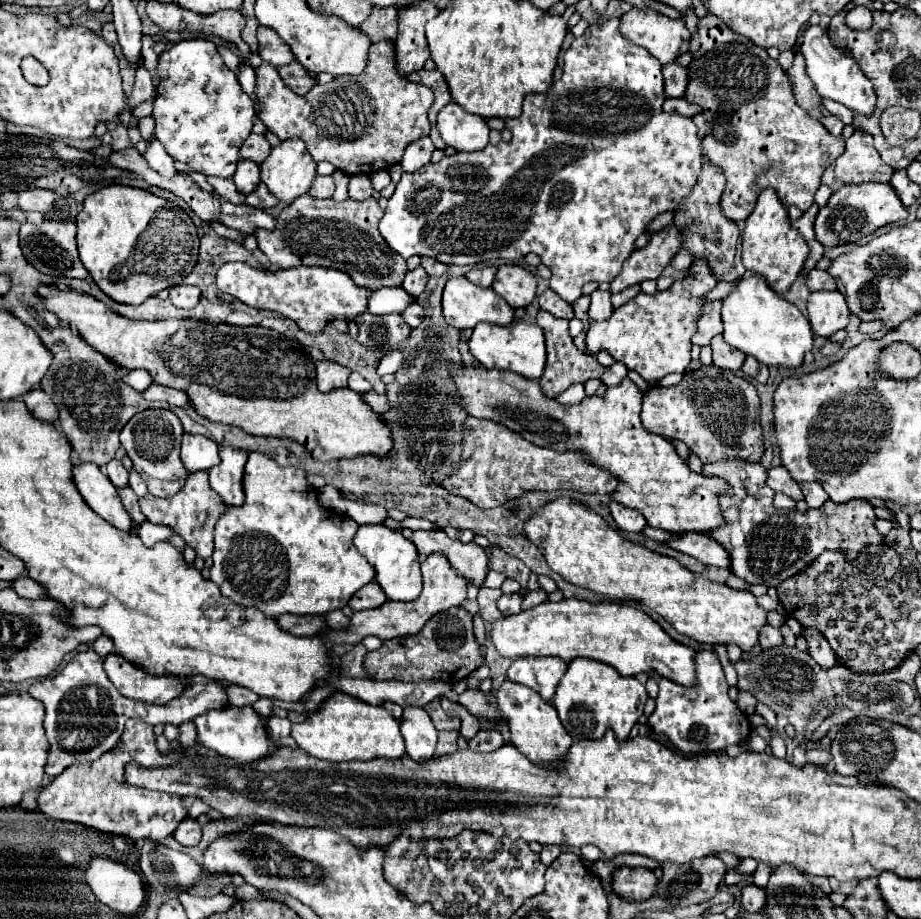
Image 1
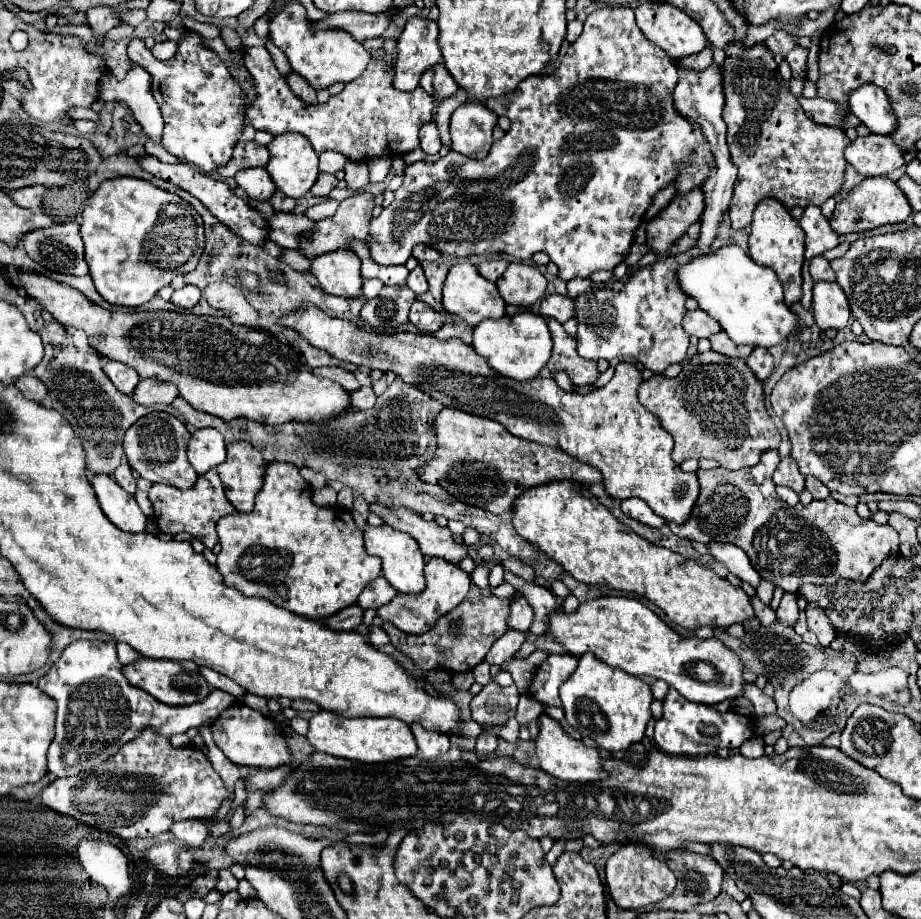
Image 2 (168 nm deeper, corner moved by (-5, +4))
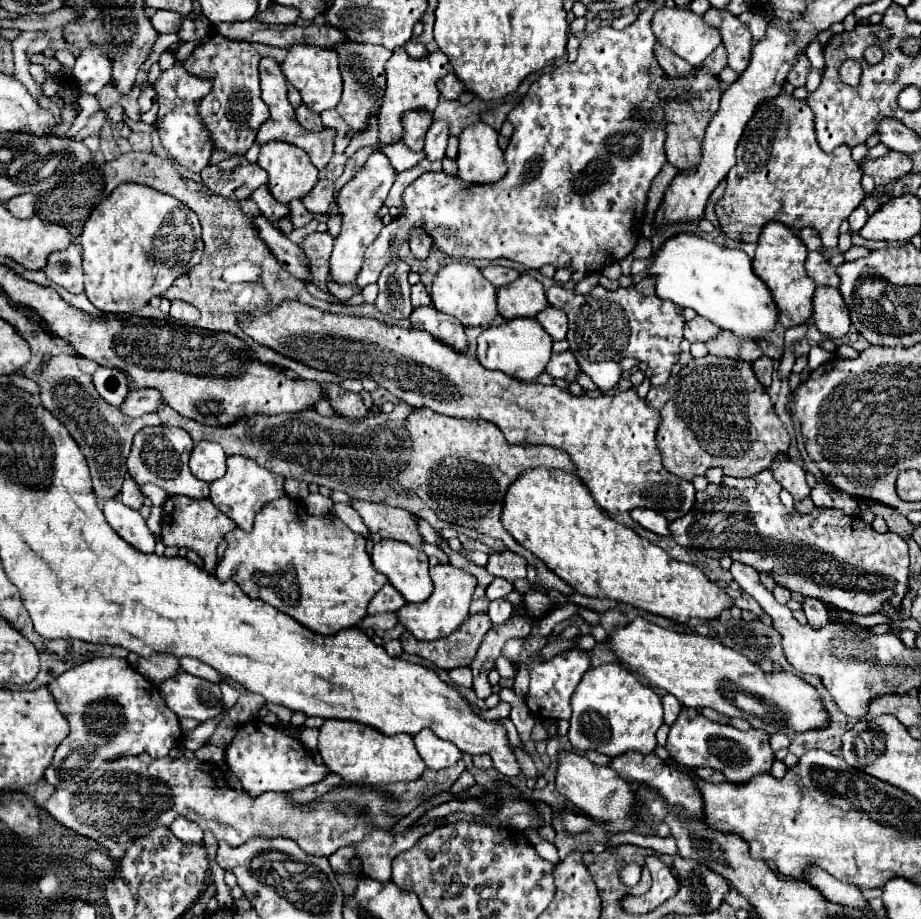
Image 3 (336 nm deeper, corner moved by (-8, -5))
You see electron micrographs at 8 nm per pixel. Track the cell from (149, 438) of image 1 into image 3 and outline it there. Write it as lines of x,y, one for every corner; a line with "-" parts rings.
164,425
146,427
146,429
138,431
134,437
132,451
126,461
128,473
138,485
154,483
154,485
162,487
168,495
188,495
194,499
208,497
210,485
204,481
198,481
188,467
188,457
192,453
192,447
194,447
194,441
188,437
188,433
184,429
164,427

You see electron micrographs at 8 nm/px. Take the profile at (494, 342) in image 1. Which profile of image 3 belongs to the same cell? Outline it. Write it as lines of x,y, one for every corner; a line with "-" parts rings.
518,317
504,325
488,327
478,337
478,351
476,351
478,361
486,369
502,371
524,383
532,383
538,379
538,375
546,369
550,355
552,355
552,339
546,333
546,329
542,329
542,325
538,325
536,319

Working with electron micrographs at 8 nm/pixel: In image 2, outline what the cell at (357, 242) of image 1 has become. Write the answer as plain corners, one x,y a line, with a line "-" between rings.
357,194
343,200
337,208
337,214
327,220
331,232
339,236
353,236
367,244
367,228
373,206
373,196
369,194

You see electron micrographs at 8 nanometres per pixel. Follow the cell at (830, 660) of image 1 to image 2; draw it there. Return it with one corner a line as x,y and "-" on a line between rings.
809,602
805,612
807,612
807,626
809,626
809,630
817,636
817,640
819,640
819,644
823,648
829,648
831,640
837,636
835,628
831,626
831,620
827,620
827,614
815,602

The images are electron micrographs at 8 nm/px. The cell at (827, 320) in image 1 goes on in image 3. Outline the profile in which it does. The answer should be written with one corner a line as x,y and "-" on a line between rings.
816,287
814,291
814,325
820,333
830,339
844,337
850,329
848,309
838,289
834,287

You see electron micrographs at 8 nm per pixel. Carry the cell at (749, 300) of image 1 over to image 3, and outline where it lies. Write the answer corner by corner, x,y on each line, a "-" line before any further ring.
676,235
656,253
650,271
632,276
634,284
644,279
644,275
656,275
658,297
680,307
690,307
722,331
730,331
742,339
762,341
778,323
778,307
772,293
766,283
752,273
750,257
742,249
728,249
698,235

